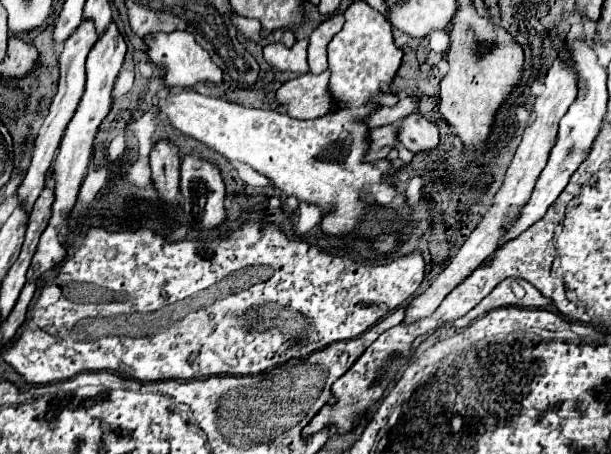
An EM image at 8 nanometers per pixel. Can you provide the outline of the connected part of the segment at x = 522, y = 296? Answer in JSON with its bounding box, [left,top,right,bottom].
[453,278,551,328]

